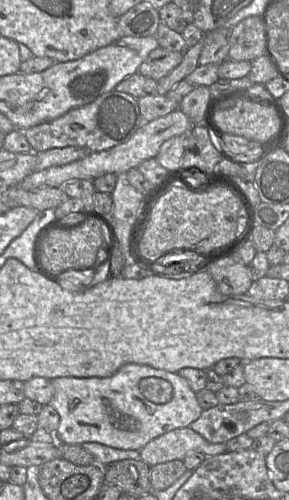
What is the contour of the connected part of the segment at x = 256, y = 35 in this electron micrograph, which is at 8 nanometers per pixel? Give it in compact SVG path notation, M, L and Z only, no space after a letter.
M249 16L229 31L228 59L250 61L262 55L265 24L261 16Z

